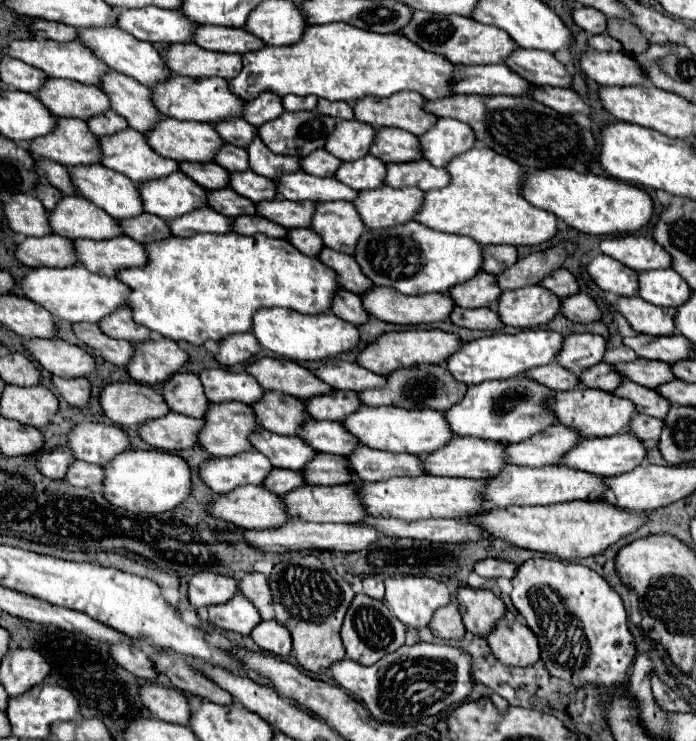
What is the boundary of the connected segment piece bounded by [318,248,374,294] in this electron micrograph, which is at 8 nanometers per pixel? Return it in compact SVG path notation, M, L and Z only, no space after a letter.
M322 248L318 260L336 272L336 282L344 290L362 294L374 286L370 284L370 280L366 280L366 276L362 276L362 270L358 268L358 264L354 264L354 258L350 254L336 252L332 248Z

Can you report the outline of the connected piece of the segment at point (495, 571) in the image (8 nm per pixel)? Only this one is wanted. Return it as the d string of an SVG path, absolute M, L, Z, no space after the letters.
M486 558L474 566L474 572L484 576L484 578L514 578L518 570L518 564L508 562L508 560L496 560L496 558Z

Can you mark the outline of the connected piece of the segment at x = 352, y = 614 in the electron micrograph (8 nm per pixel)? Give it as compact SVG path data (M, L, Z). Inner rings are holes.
M356 594L342 626L342 642L346 646L346 656L358 664L370 666L376 664L382 656L396 652L406 638L406 626L396 620L396 616L386 608L384 602L374 600L366 594Z

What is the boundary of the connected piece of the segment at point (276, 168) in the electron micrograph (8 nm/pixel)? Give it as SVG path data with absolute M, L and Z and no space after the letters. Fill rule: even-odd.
M254 136L254 140L248 144L246 148L248 152L248 164L250 170L254 170L260 176L266 176L270 180L278 178L282 172L294 172L300 170L298 168L298 156L278 156L272 154L270 150L266 150L266 146L262 144L262 140L258 140L258 136Z

